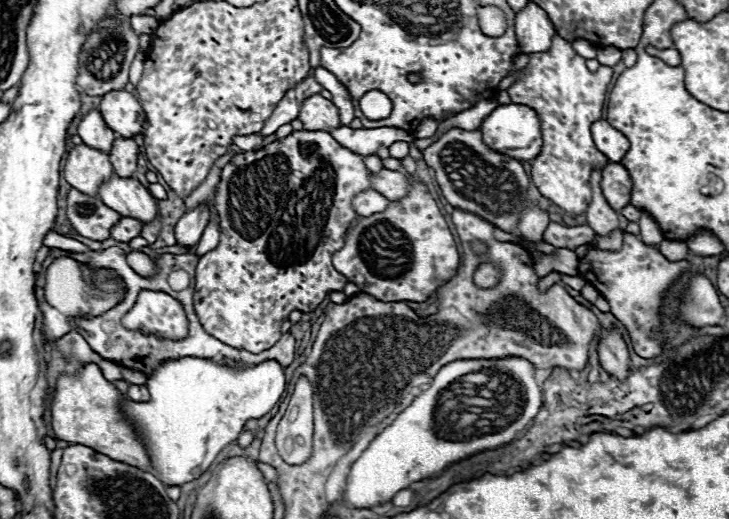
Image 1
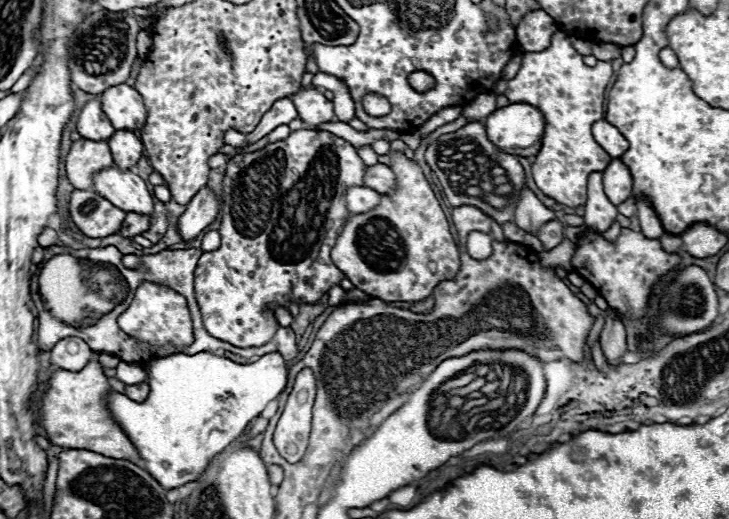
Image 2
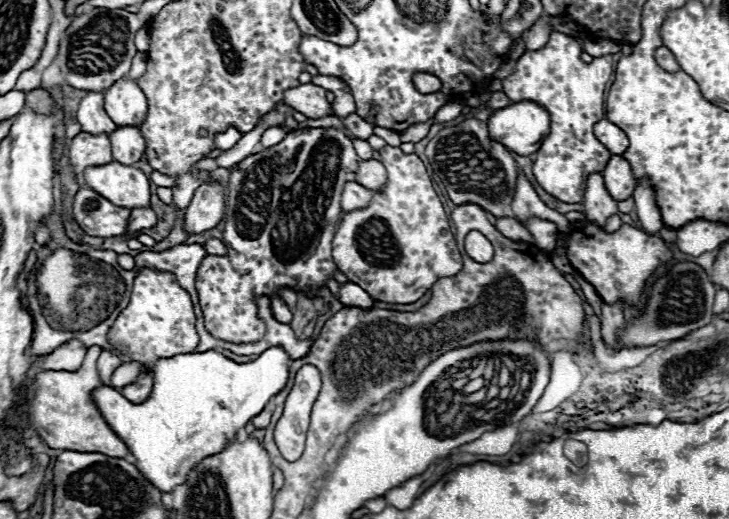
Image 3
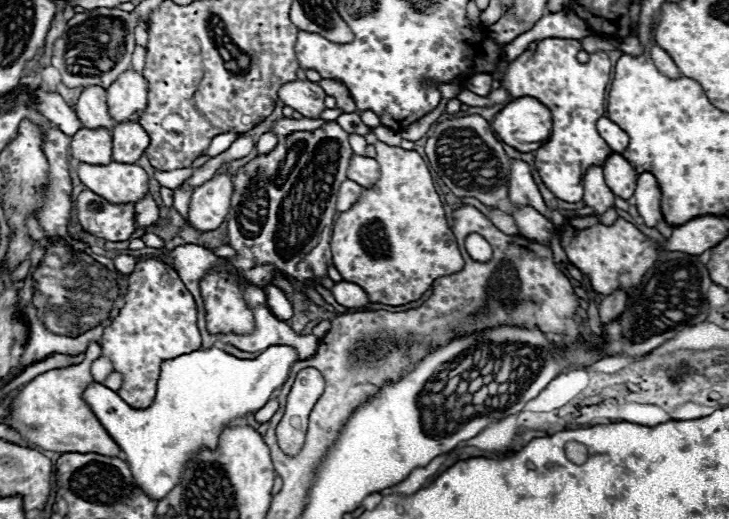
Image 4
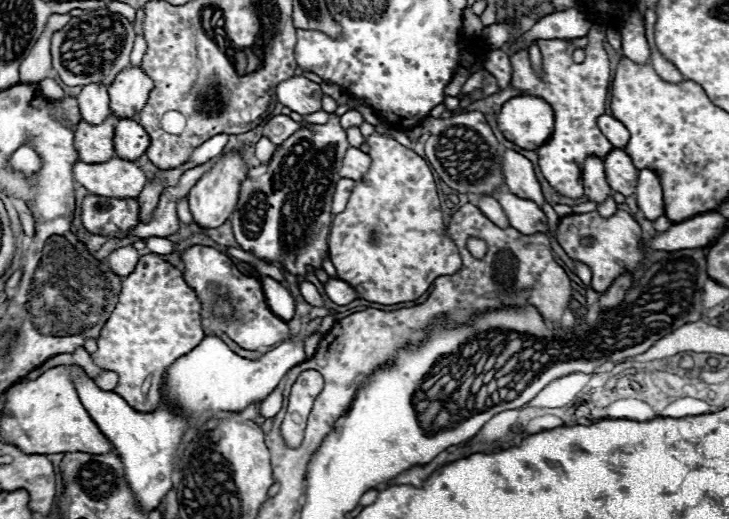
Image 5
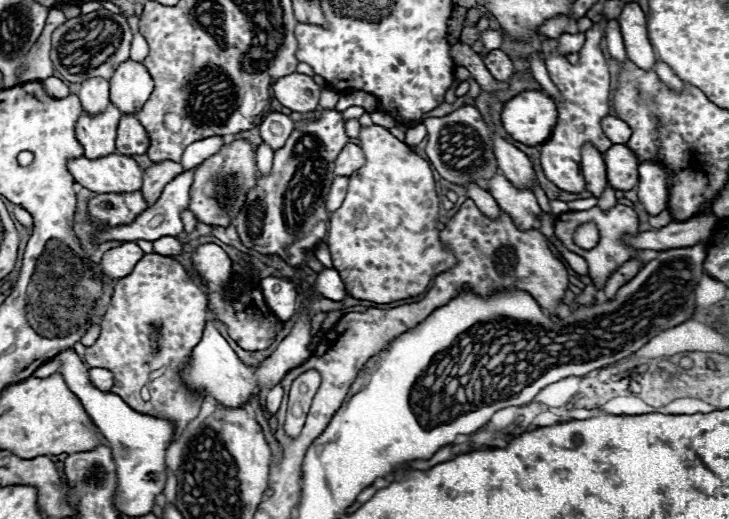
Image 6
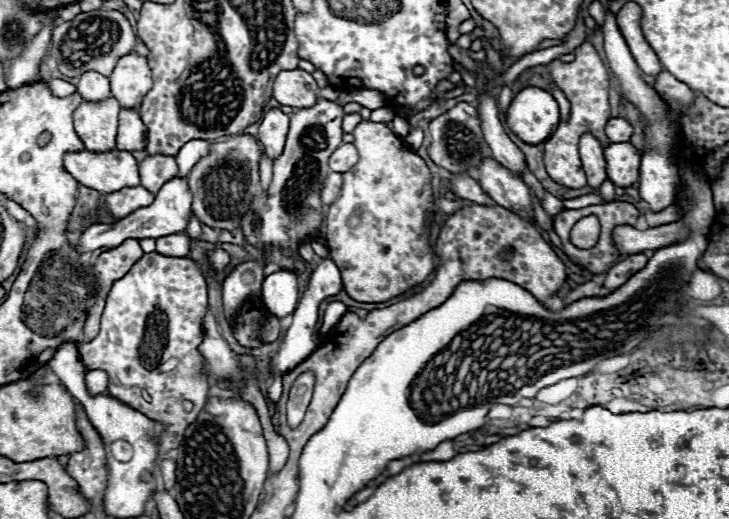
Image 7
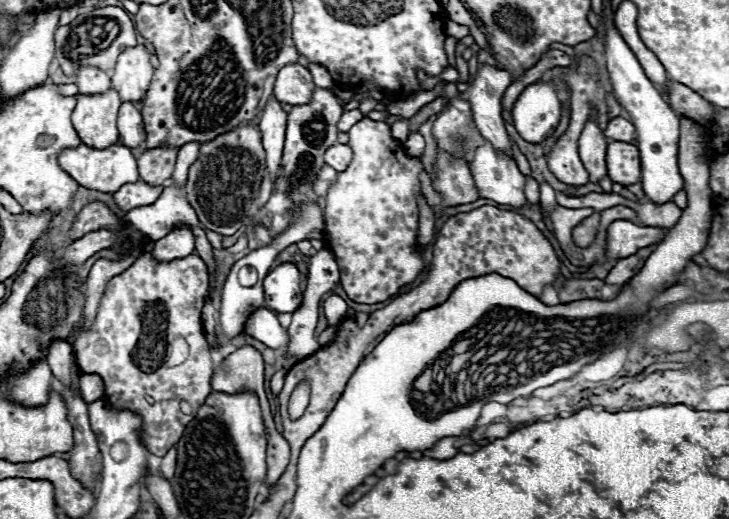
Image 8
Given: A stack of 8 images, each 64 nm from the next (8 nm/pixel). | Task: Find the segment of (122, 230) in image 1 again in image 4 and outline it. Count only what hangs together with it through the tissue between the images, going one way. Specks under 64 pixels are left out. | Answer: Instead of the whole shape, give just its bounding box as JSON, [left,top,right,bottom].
[136,192,158,226]

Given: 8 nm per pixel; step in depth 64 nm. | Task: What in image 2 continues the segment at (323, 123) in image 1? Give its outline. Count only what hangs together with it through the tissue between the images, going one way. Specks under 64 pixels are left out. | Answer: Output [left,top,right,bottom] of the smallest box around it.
[290,88,336,126]

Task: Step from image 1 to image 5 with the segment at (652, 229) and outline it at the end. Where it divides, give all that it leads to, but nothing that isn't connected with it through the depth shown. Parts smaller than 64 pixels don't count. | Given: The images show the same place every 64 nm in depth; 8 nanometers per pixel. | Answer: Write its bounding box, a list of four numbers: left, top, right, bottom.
[636,168,664,220]

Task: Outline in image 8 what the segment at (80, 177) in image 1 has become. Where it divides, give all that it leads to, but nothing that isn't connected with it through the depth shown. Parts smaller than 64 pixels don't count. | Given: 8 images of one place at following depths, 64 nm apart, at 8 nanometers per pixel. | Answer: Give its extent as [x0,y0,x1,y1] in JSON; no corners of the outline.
[72,88,122,148]

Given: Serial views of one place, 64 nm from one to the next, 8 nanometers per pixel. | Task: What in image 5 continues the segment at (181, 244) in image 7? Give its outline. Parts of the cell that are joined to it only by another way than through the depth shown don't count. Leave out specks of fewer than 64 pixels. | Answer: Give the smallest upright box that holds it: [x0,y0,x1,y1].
[146,238,174,256]

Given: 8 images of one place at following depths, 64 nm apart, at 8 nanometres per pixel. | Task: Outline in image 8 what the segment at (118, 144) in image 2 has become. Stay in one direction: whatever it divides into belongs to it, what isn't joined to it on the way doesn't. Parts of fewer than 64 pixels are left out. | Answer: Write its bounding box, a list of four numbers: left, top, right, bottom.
[118,102,146,148]

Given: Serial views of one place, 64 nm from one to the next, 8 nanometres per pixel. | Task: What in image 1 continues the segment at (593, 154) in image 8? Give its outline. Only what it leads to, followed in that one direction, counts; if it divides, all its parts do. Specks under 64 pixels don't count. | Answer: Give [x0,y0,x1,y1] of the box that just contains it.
[586,170,618,236]

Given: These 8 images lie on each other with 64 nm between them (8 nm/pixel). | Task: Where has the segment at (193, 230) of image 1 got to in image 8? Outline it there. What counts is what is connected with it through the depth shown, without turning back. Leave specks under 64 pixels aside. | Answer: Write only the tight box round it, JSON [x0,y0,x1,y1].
[184,124,266,236]

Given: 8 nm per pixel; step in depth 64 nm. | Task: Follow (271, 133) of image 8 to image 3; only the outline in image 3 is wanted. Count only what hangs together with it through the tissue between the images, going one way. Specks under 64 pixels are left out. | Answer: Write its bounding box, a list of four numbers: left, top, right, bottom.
[298,116,344,130]

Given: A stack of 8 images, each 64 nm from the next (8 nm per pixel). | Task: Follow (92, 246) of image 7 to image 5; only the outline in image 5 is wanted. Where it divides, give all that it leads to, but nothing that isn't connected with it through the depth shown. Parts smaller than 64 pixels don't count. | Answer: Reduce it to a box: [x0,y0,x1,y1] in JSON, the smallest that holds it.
[128,160,214,240]

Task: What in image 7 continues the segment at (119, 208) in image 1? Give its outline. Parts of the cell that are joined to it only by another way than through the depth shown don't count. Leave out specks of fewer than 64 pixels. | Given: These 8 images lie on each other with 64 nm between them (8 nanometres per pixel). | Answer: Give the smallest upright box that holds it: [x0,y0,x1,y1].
[64,148,140,194]

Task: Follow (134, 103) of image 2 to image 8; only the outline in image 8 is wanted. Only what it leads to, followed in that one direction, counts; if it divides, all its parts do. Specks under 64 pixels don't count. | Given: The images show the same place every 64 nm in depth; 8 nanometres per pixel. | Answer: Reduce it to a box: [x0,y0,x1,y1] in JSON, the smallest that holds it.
[112,44,152,102]

